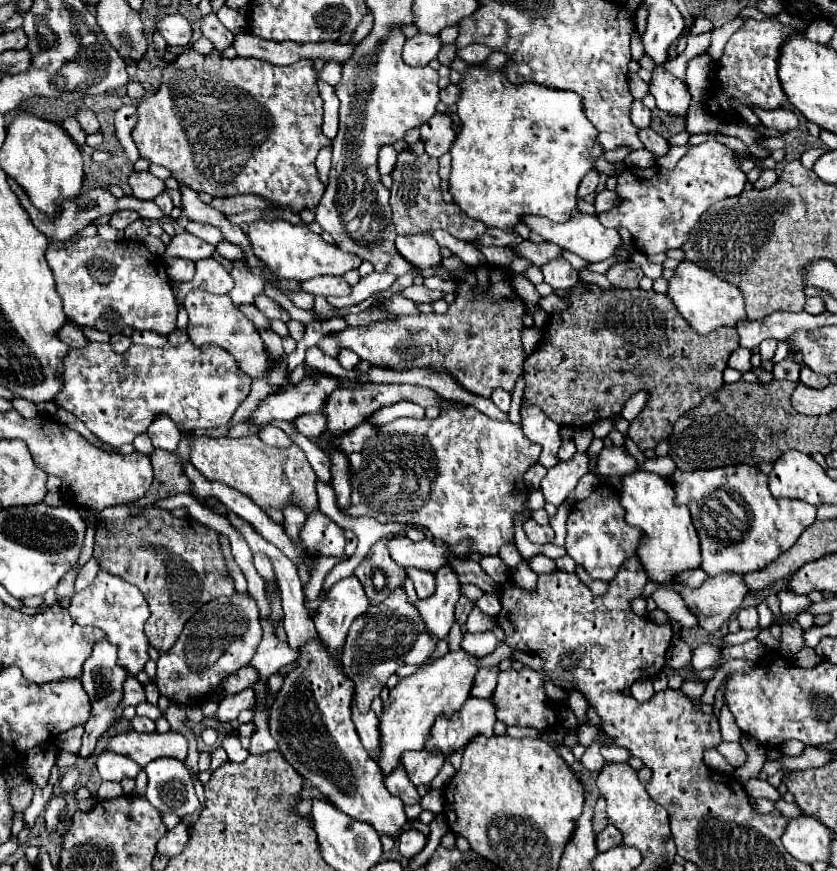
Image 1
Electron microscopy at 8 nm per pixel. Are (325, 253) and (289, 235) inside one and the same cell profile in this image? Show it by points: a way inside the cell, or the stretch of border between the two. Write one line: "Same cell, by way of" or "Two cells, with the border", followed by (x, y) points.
Same cell, by way of (307, 239)

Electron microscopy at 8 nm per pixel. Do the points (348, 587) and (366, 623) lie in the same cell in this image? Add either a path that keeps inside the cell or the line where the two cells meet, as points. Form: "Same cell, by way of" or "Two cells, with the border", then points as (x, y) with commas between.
Two cells, with the border (339, 655), (343, 651), (343, 646), (348, 631), (350, 630), (351, 624), (354, 622), (354, 619), (361, 616), (361, 614), (366, 614), (370, 606)

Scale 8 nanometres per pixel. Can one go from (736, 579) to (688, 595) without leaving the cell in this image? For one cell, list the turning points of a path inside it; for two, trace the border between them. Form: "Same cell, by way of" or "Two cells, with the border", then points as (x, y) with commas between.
Same cell, by way of (712, 591)

